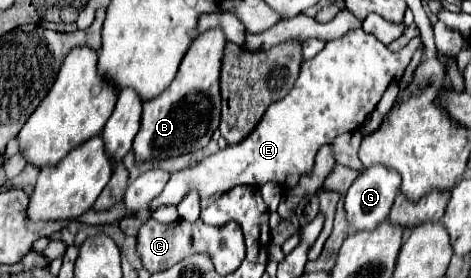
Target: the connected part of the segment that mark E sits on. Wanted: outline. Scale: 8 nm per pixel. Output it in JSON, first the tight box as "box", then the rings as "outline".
{"box":[151,27,423,209],"outline":[[[362,27],[350,30],[339,39],[327,41],[325,47],[313,59],[303,61],[301,73],[299,73],[293,89],[281,101],[269,105],[263,119],[259,121],[259,125],[247,139],[243,139],[241,143],[237,143],[233,147],[217,151],[211,157],[205,157],[195,167],[187,167],[187,169],[173,173],[167,187],[163,189],[163,193],[151,203],[151,209],[157,209],[159,205],[177,205],[189,187],[195,187],[201,193],[201,199],[207,199],[213,193],[225,193],[235,185],[259,185],[261,187],[267,181],[275,181],[287,189],[293,189],[293,185],[297,185],[301,175],[313,171],[313,161],[315,161],[315,155],[321,149],[321,145],[331,143],[333,137],[337,137],[341,133],[359,129],[363,125],[363,121],[367,119],[367,115],[377,107],[389,81],[393,77],[401,79],[413,53],[423,47],[421,37],[413,37],[409,41],[409,45],[403,47],[399,53],[391,53],[377,37],[366,33]]]}

